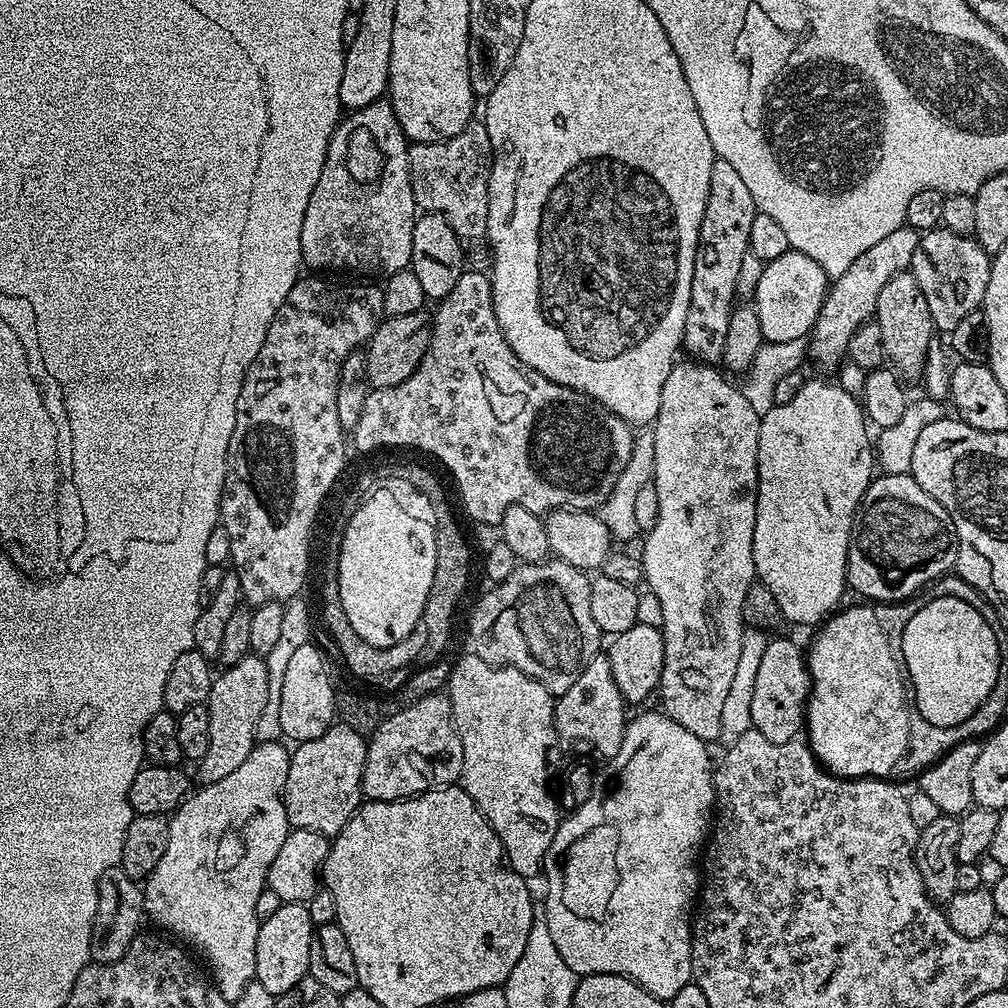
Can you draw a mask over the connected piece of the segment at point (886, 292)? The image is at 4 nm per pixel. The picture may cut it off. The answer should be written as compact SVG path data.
M909 271L900 272L882 286L874 320L882 330L883 350L889 365L901 377L917 379L927 363L930 338L934 336L934 329L926 298Z

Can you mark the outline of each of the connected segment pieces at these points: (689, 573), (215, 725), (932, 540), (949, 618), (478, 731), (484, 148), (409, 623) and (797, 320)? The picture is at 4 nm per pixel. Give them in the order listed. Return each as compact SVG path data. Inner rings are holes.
M688 362L673 364L670 374L666 374L666 386L662 386L662 402L658 402L658 414L651 431L654 434L654 470L651 484L658 492L658 512L654 528L644 536L645 556L642 563L642 580L652 591L656 604L660 607L659 627L664 634L664 665L660 679L661 705L665 716L670 717L678 726L690 730L699 740L705 742L719 741L722 730L722 705L726 703L726 694L730 694L730 685L734 674L738 674L738 657L742 654L742 634L746 627L744 622L744 603L746 590L756 580L754 566L754 522L756 521L756 487L758 486L758 434L761 416L746 402L746 394L727 380L719 367L708 362Z
M247 654L237 664L225 667L220 676L212 681L206 701L210 714L210 734L206 754L198 761L201 785L213 784L226 774L238 770L242 762L250 754L250 750L257 743L256 723L262 706L266 704L266 690L269 689L269 678L266 674L264 657Z
M880 474L868 485L866 494L856 511L852 526L852 540L848 544L847 587L857 592L857 597L872 602L897 602L915 596L925 585L951 573L956 563L956 531L950 514L918 482L909 475Z
M952 597L937 598L936 604L928 604L928 608L924 608L924 612L920 612L920 616L916 616L912 624L908 624L908 636L904 636L904 652L908 652L908 665L912 664L912 676L916 676L916 689L920 692L920 708L924 708L922 718L928 716L928 722L936 720L936 724L956 724L956 720L964 720L964 716L968 716L968 712L972 712L972 708L976 708L976 704L984 700L984 692L992 688L992 676L996 676L996 655L1000 652L996 634L997 629L989 624L988 620L980 620L980 616L972 612L972 608L964 608L964 604L960 604L960 598Z
M465 654L448 676L446 695L464 755L459 783L504 844L508 865L519 876L539 877L550 850L550 842L554 842L554 834L562 819L562 812L556 809L556 800L552 797L552 755L558 749L553 693L517 668L497 666Z
M482 122L468 124L462 134L437 144L412 144L408 149L408 169L417 209L437 212L450 222L462 242L483 241L488 235L488 172L492 168L490 134Z
M385 494L372 496L360 512L351 512L338 548L340 553L336 556L334 575L342 610L346 610L346 618L350 618L350 626L354 626L354 634L370 642L370 646L379 648L394 646L408 639L411 632L421 627L426 598L430 594L430 586L434 586L436 547L430 529L424 528L424 524L416 524L416 520L408 520L407 514L400 512L400 507L392 504Z
M791 250L778 258L767 261L761 268L764 269L759 269L758 272L754 307L756 309L756 321L765 341L775 346L782 342L805 339L811 333L813 326L816 325L816 319L824 305L824 297L828 294L830 277L824 273L822 266L818 266L818 262L814 262L814 258L806 258L806 254Z

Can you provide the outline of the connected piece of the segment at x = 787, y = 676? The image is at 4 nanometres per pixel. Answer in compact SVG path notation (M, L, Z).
M769 639L758 675L754 682L754 695L750 702L752 727L762 738L785 744L797 739L806 724L808 693L812 691L812 678L808 675L805 653L792 640Z

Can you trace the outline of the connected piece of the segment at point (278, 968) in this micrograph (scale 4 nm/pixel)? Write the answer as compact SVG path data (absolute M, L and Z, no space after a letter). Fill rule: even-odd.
M281 903L279 910L270 918L260 921L256 939L255 983L266 986L273 998L285 996L300 980L308 976L310 942L314 925L308 913L307 903Z

